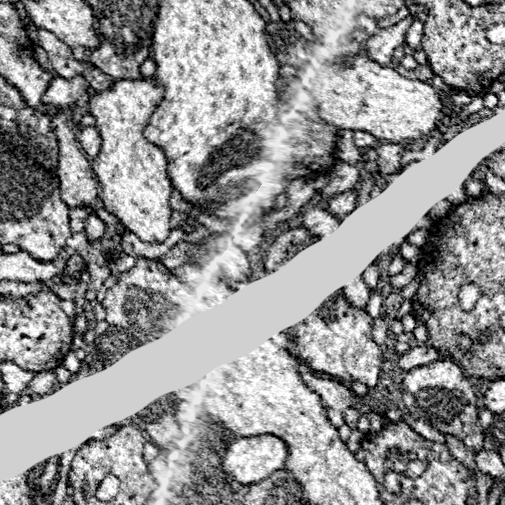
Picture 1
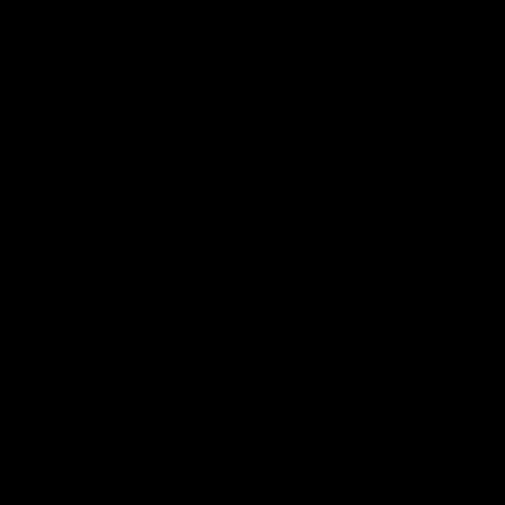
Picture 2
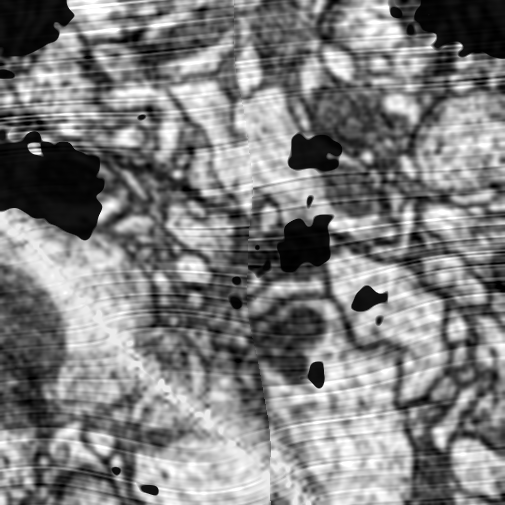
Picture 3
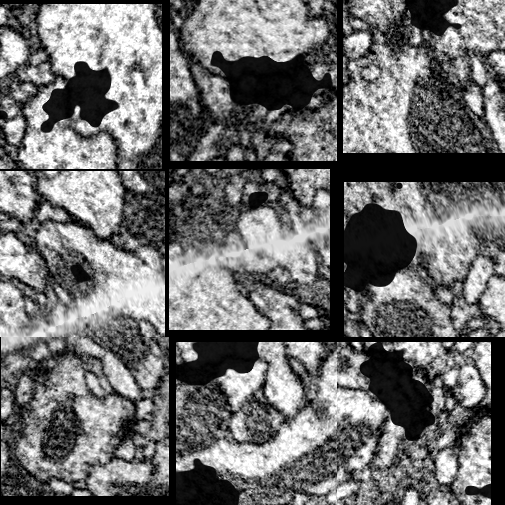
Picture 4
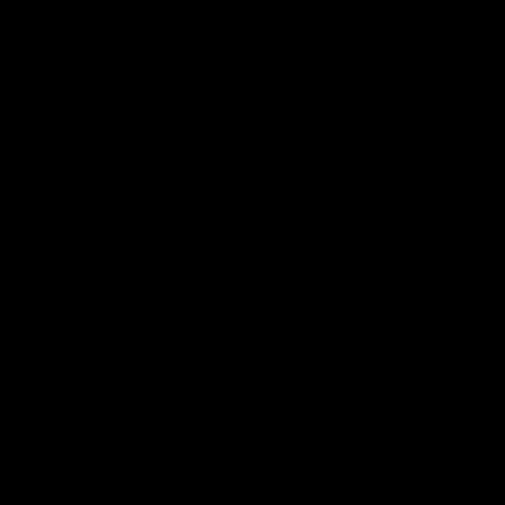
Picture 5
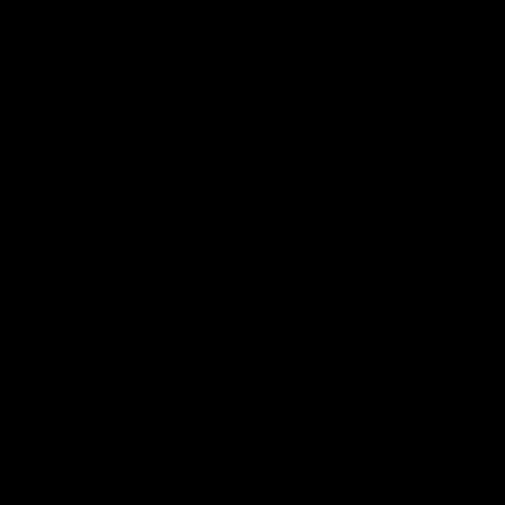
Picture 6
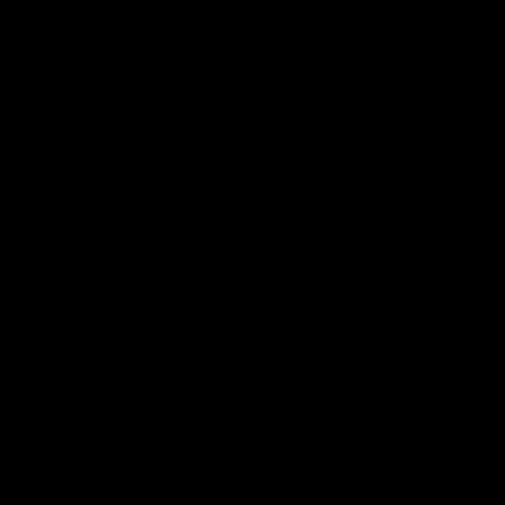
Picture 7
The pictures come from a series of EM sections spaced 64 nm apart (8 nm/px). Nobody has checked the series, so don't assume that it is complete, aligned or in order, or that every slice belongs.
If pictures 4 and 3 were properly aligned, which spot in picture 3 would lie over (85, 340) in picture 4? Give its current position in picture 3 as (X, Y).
(383, 100)

